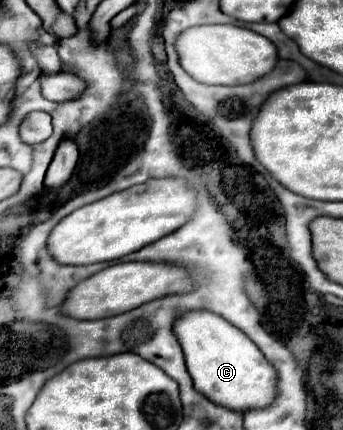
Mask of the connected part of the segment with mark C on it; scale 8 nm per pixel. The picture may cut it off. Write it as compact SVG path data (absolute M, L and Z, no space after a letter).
M188 312L174 322L174 334L184 350L194 386L210 402L234 412L268 408L278 398L276 368L264 358L260 348L236 326L212 312Z

